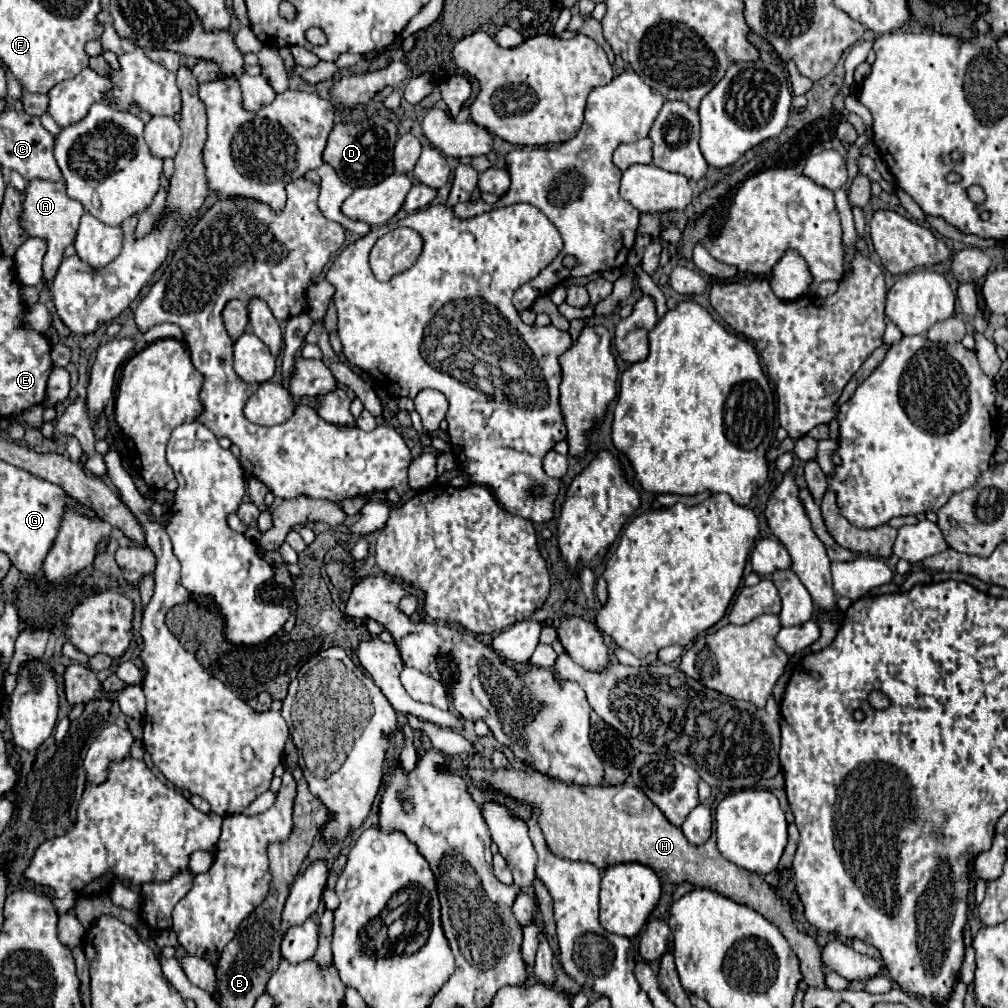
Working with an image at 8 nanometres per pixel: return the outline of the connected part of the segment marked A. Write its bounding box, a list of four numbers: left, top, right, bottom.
[20,180,84,288]

